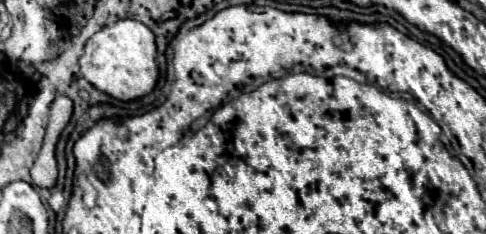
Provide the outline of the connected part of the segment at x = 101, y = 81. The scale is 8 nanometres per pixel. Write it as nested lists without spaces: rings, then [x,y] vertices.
[[[120,20],[114,26],[102,28],[86,42],[84,56],[80,58],[80,70],[94,88],[116,100],[132,102],[142,98],[156,88],[160,78],[156,64],[156,38],[142,22]]]

